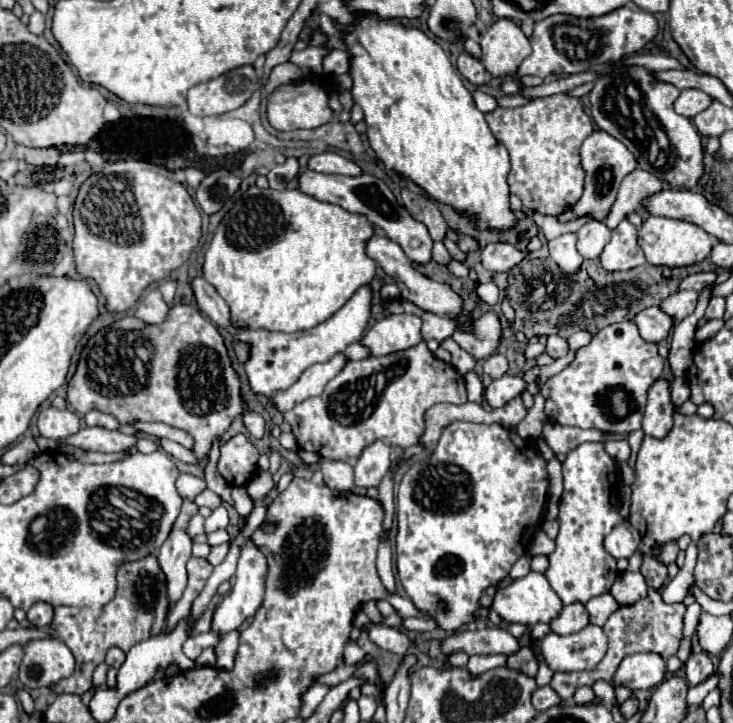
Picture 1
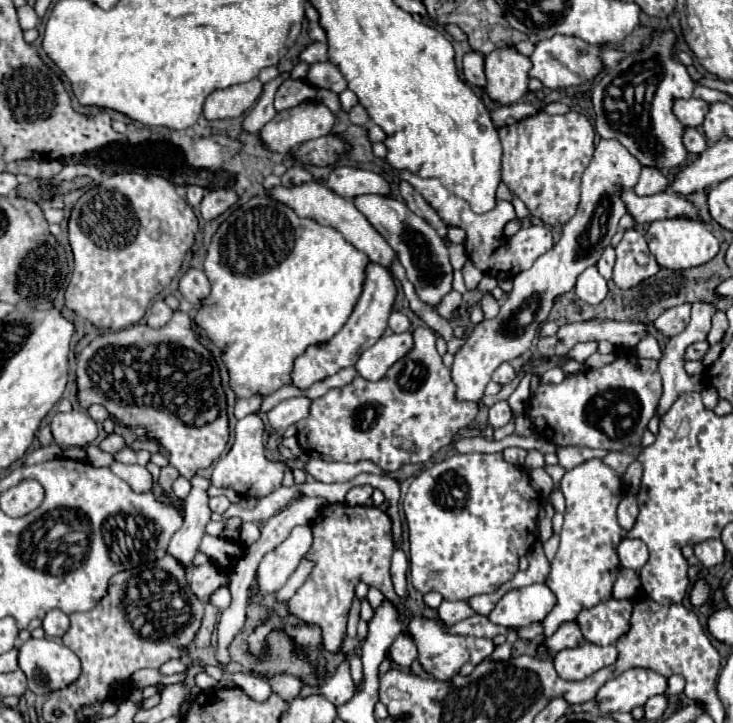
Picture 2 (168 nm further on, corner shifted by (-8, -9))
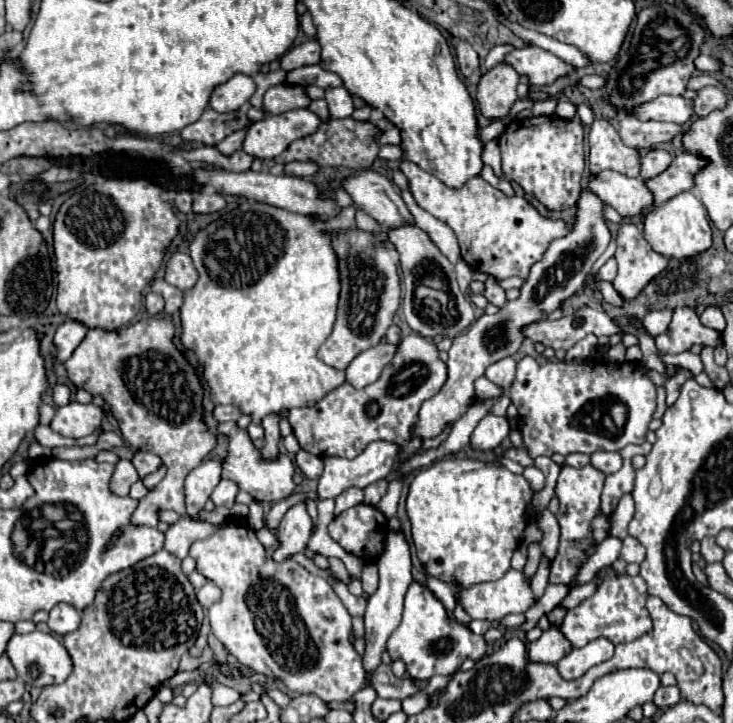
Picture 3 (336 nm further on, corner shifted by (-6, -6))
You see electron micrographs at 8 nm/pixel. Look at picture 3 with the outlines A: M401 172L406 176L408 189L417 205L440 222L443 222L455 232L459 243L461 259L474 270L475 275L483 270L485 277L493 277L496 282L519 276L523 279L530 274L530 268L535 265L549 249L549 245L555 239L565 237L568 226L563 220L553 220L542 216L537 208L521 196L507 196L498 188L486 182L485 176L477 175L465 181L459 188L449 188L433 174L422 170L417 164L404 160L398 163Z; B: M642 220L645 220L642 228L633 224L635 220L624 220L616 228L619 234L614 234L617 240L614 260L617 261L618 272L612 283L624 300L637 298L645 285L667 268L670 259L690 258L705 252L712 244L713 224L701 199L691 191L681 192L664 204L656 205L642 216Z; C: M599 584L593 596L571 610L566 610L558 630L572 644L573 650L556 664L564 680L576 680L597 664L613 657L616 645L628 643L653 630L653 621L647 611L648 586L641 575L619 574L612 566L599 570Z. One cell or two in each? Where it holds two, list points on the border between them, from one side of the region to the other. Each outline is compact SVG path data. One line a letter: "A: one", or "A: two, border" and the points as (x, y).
A: one
B: two, border (642, 228), (641, 232), (644, 239), (658, 253), (665, 255), (669, 259)
C: two, border (615, 645), (607, 637), (599, 636), (580, 647), (573, 648)

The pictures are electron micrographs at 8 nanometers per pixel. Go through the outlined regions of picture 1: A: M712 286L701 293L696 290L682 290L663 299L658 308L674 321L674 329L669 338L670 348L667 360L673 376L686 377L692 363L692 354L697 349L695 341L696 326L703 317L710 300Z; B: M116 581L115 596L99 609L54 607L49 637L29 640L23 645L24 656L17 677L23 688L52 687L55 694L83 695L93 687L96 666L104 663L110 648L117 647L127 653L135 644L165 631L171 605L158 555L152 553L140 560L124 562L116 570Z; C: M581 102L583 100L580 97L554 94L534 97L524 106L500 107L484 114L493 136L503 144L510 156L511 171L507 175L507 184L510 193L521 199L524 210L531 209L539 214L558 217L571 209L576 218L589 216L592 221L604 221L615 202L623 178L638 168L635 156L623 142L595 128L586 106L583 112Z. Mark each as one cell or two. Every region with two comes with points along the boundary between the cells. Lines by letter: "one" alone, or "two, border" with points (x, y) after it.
A: two, border (700, 293), (693, 311), (674, 325)
B: two, border (51, 634), (54, 634), (67, 646), (75, 661), (72, 672), (51, 686)
C: two, border (595, 128), (582, 141), (579, 147), (580, 167), (583, 171), (583, 189), (571, 208)

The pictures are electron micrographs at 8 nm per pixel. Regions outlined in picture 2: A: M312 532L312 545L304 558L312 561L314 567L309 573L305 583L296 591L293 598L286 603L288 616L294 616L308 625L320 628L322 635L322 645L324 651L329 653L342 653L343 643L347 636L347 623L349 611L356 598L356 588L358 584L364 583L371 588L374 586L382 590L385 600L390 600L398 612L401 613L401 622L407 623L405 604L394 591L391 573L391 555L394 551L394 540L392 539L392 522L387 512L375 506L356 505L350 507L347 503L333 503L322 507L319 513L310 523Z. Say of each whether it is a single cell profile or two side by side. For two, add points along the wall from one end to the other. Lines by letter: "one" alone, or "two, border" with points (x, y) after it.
A: one

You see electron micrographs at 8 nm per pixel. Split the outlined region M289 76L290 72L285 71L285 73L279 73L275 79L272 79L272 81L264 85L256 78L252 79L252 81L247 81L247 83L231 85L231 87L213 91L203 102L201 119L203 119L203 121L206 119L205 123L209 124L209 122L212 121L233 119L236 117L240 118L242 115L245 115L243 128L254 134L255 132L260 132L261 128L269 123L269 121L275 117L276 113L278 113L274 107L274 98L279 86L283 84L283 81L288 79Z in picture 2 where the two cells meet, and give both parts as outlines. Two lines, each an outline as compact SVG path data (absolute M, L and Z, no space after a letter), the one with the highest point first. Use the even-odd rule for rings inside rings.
M289 71L279 73L275 79L263 85L256 105L252 107L252 110L247 112L243 120L243 128L246 131L254 134L255 132L260 132L261 128L275 117L276 113L278 113L274 107L274 98L277 89L279 89L279 86L283 84L283 81L288 79L289 76Z
M256 78L247 83L213 91L203 102L201 119L206 119L205 123L209 124L220 119L240 118L246 115L256 105L262 87L263 84Z

